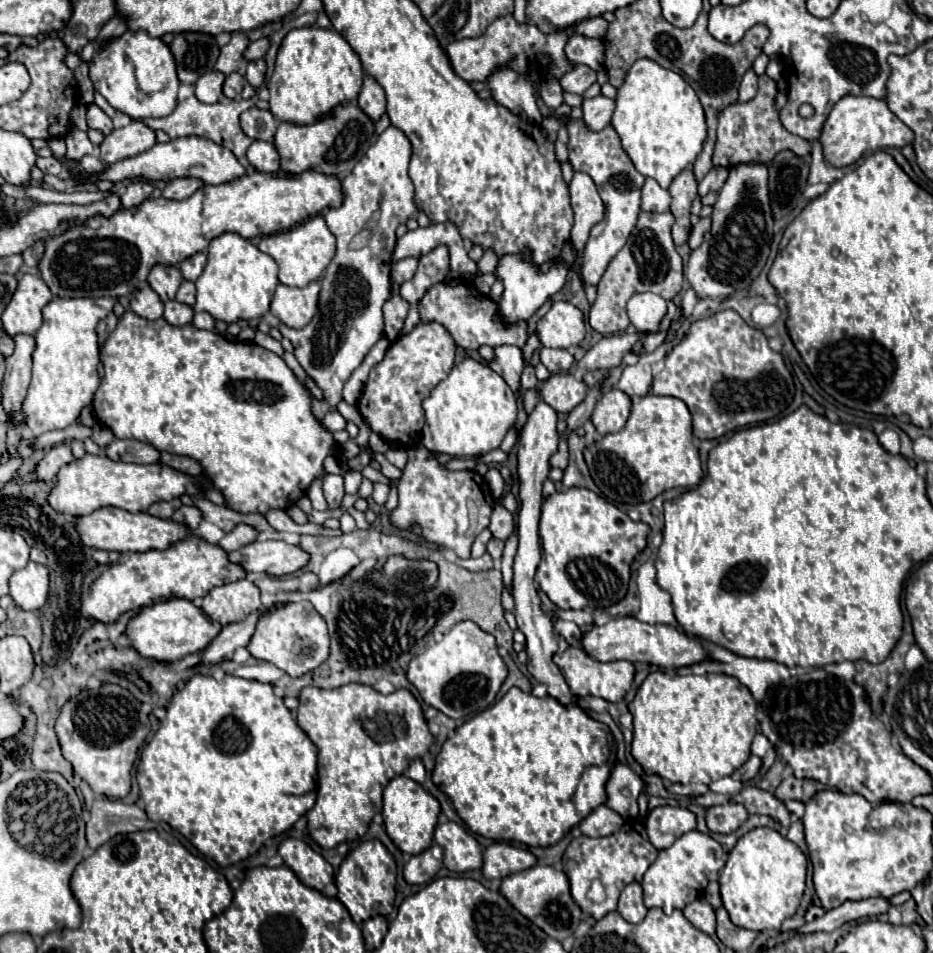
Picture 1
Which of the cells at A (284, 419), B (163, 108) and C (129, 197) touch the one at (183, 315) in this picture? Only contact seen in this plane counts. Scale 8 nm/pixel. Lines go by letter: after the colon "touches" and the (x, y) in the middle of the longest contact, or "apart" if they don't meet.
A: touches (175, 325)
B: apart
C: apart

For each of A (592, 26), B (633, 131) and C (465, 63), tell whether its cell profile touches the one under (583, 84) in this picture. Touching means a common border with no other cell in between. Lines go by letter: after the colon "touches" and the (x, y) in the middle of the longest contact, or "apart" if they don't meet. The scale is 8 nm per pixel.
A: apart
B: apart
C: touches (566, 71)

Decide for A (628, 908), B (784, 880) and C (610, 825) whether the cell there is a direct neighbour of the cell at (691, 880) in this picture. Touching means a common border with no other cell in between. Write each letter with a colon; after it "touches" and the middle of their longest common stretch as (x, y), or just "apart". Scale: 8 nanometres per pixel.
A: touches (642, 897)
B: touches (719, 870)
C: apart

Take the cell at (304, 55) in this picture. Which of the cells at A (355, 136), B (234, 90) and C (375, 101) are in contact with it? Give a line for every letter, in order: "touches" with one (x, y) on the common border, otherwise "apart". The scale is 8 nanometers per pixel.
A: touches (319, 116)
B: apart
C: touches (360, 89)

